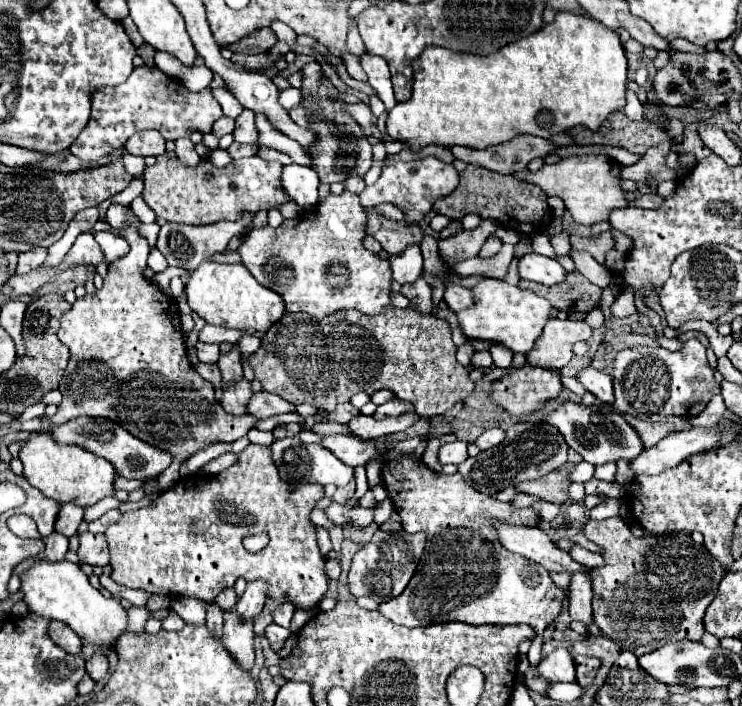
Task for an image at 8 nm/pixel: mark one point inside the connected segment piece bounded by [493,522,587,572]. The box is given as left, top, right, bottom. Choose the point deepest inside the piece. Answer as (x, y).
(535, 545)

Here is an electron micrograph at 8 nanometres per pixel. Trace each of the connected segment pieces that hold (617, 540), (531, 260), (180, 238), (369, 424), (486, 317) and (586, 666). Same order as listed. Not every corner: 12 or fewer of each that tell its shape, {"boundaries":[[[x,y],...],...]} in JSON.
{"boundaries":[[[581,532],[593,620],[635,656],[701,640],[725,574],[683,532]],[[535,254],[519,260],[519,276],[551,286],[567,274],[557,260]],[[253,214],[237,222],[161,226],[157,250],[171,266],[195,270],[251,230]],[[415,410],[397,418],[375,420],[359,414],[347,428],[355,436],[371,438],[403,432],[419,422]],[[497,278],[455,312],[465,338],[527,354],[547,298]],[[575,656],[577,682],[585,688],[593,682],[601,660]]]}

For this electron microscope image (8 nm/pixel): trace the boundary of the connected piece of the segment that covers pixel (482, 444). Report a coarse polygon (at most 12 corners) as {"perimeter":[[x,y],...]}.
{"perimeter":[[501,428],[485,430],[473,444],[479,450],[489,450],[503,442]]}

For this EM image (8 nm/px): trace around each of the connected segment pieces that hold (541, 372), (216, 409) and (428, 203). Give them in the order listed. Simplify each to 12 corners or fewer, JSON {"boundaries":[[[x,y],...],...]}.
{"boundaries":[[[525,364],[493,384],[511,416],[529,414],[563,384],[549,368]],[[147,240],[57,336],[71,358],[49,422],[109,418],[173,454],[235,442],[187,358],[175,300]],[[435,156],[383,166],[359,194],[391,202],[417,224],[459,174]]]}

